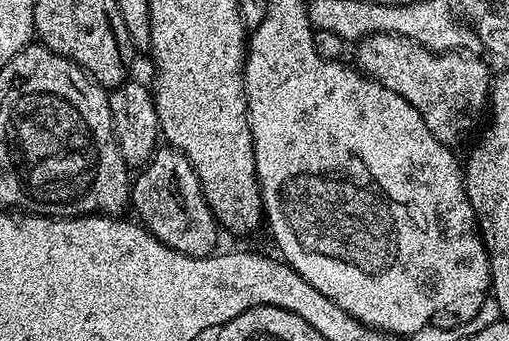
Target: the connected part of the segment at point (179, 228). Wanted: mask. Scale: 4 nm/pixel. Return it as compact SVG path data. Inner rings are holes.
M168 146L158 147L151 159L132 177L131 208L132 211L137 211L136 219L143 225L145 231L150 232L157 241L166 244L171 250L188 256L214 255L216 248L213 247L217 244L219 225L217 219L213 217L213 211L207 206L199 178L183 152Z

